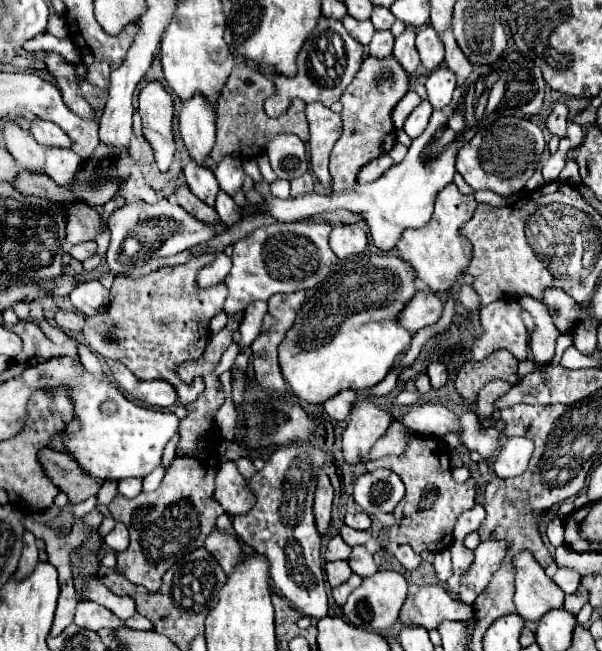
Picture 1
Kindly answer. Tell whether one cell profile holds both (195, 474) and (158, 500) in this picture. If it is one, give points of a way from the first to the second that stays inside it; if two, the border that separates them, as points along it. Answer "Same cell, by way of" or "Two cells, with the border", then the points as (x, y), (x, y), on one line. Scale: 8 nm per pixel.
Same cell, by way of (178, 487)

